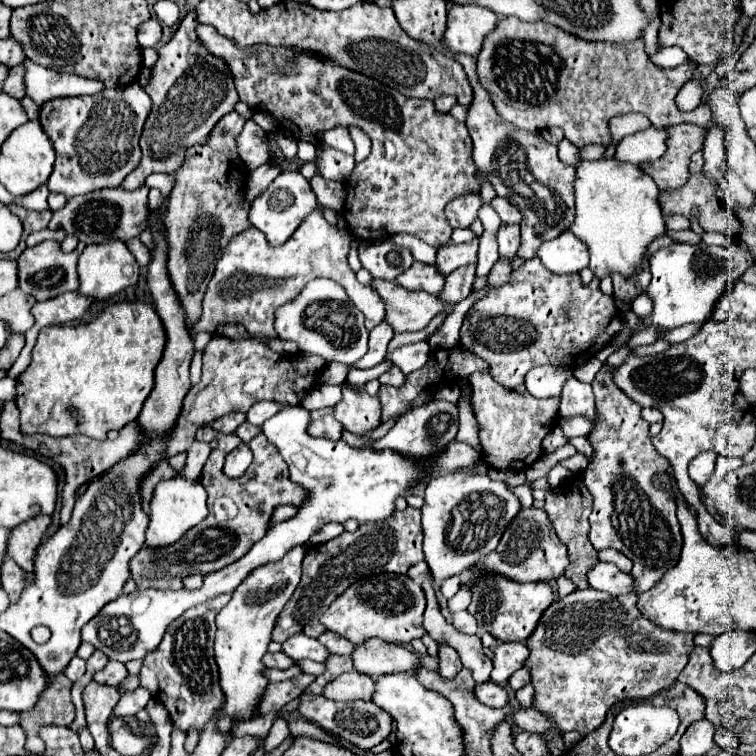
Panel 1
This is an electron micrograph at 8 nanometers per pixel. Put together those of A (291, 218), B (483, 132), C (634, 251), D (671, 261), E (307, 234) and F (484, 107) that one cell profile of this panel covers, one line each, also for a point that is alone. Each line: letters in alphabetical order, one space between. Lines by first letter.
A
B F
C
D
E

